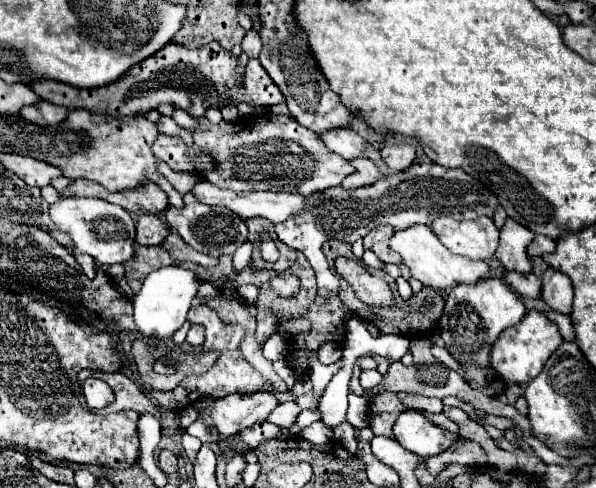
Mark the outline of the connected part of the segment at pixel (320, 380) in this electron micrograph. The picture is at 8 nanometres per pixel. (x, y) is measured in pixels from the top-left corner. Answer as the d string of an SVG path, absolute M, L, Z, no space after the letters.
M315 353L311 355L311 367L309 367L309 373L307 373L307 375L309 375L309 379L313 381L313 391L315 391L317 395L323 393L323 389L327 387L327 383L331 381L331 377L340 370L341 366L341 360L330 365L319 365Z

